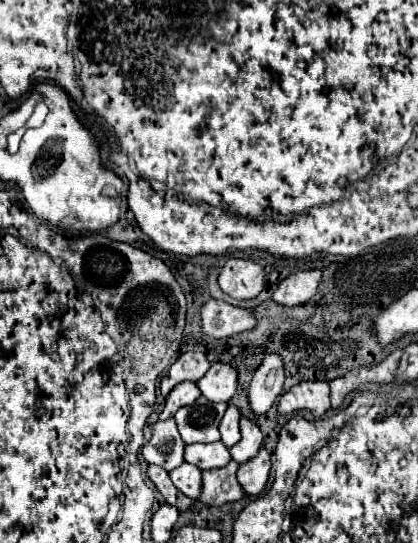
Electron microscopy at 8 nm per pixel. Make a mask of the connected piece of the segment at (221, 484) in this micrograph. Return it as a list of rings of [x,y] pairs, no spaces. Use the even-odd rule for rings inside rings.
[[[231,461],[221,469],[203,471],[203,489],[201,489],[199,501],[205,505],[217,505],[217,507],[239,501],[243,497],[243,491],[235,479],[237,469],[239,465]]]

